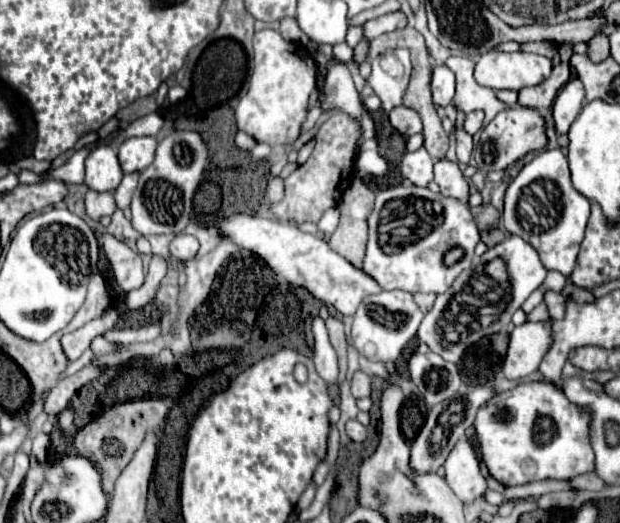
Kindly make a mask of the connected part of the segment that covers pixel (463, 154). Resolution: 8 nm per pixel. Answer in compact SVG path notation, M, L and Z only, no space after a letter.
M457 113L457 123L455 123L455 133L457 133L457 159L459 163L469 163L471 151L473 151L473 139L463 131L463 119L465 115Z

